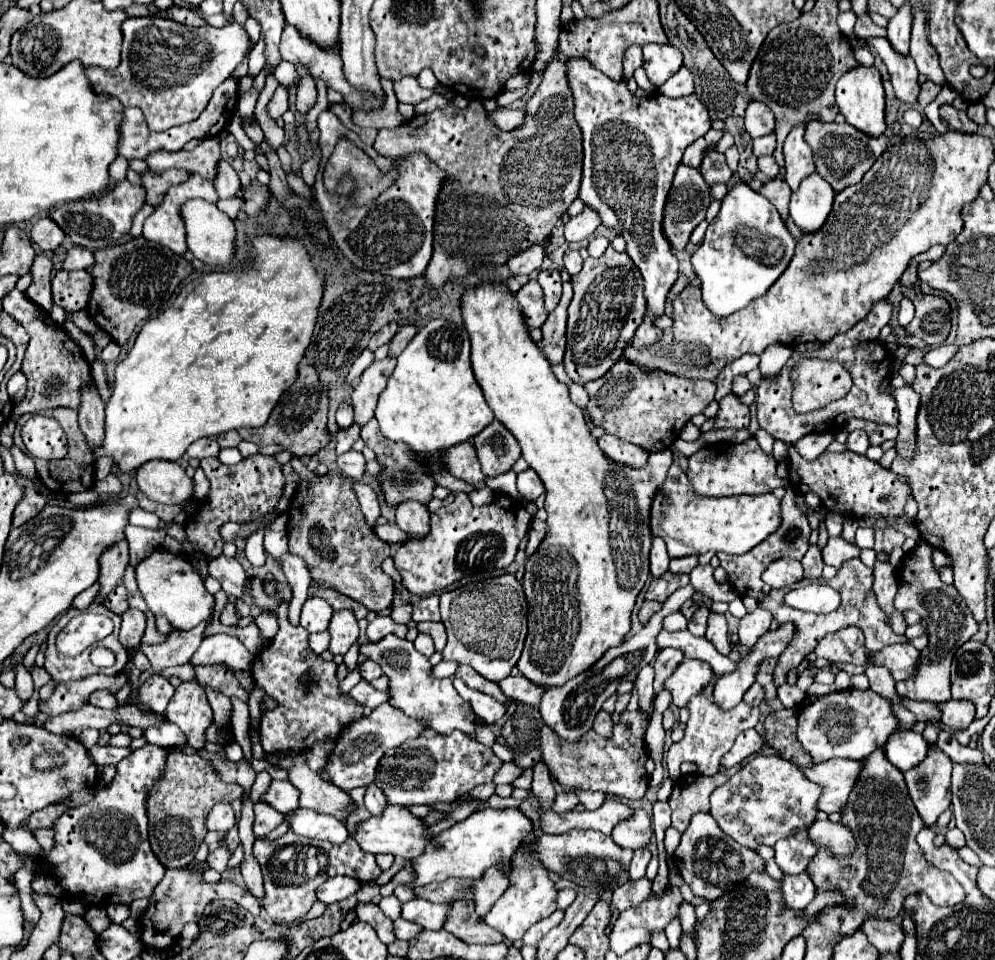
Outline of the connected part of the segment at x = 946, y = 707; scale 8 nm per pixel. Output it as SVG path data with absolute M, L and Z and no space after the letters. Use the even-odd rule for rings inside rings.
M951 699L947 703L939 703L943 713L943 723L955 729L965 729L975 719L975 705L967 699Z

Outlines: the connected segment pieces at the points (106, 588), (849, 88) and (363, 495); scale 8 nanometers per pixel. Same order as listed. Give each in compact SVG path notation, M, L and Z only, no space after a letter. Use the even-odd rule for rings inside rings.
M119 541L113 543L111 547L107 547L107 551L103 551L101 559L101 575L99 575L99 583L101 583L101 591L99 597L105 599L107 593L117 587L115 583L119 583L123 579L125 567L129 565L129 549L127 549L127 541Z
M857 65L851 71L847 71L839 81L837 81L837 89L835 89L835 99L837 99L837 107L843 113L845 121L853 127L857 127L859 131L871 135L871 137L879 137L883 135L883 131L887 129L885 125L885 91L881 85L881 75L875 67L865 67L865 65Z
M355 481L353 485L353 491L359 499L359 505L361 505L361 511L367 519L367 523L373 527L375 525L375 519L379 517L379 501L377 501L377 493L369 487L369 485L363 485L359 481Z

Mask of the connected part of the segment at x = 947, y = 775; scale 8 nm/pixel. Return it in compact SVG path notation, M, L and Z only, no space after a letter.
M933 747L919 767L903 775L909 797L917 807L925 827L935 825L937 817L951 807L951 759Z

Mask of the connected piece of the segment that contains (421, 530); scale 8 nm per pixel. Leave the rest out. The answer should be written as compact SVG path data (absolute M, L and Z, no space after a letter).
M415 501L401 503L397 507L397 525L401 527L401 531L407 533L407 537L411 541L427 537L431 531L427 507L423 503L415 503Z

